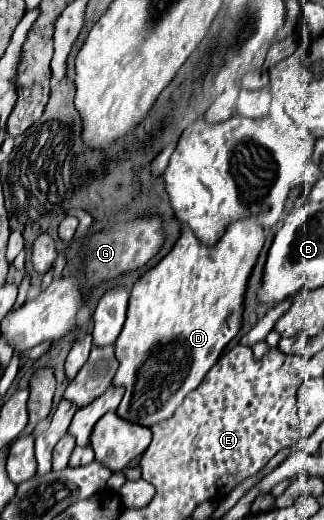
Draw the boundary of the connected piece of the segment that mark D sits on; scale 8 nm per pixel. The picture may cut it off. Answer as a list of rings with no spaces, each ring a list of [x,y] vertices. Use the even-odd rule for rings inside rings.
[[[255,216],[231,224],[231,228],[227,228],[223,238],[213,248],[203,246],[191,230],[183,228],[173,250],[137,280],[129,298],[127,322],[115,342],[119,370],[113,378],[113,386],[125,388],[125,396],[117,408],[117,414],[123,420],[141,426],[153,426],[161,420],[167,420],[185,400],[185,396],[203,382],[205,374],[217,364],[223,348],[237,336],[241,328],[247,282],[257,264],[263,242],[265,232]]]

